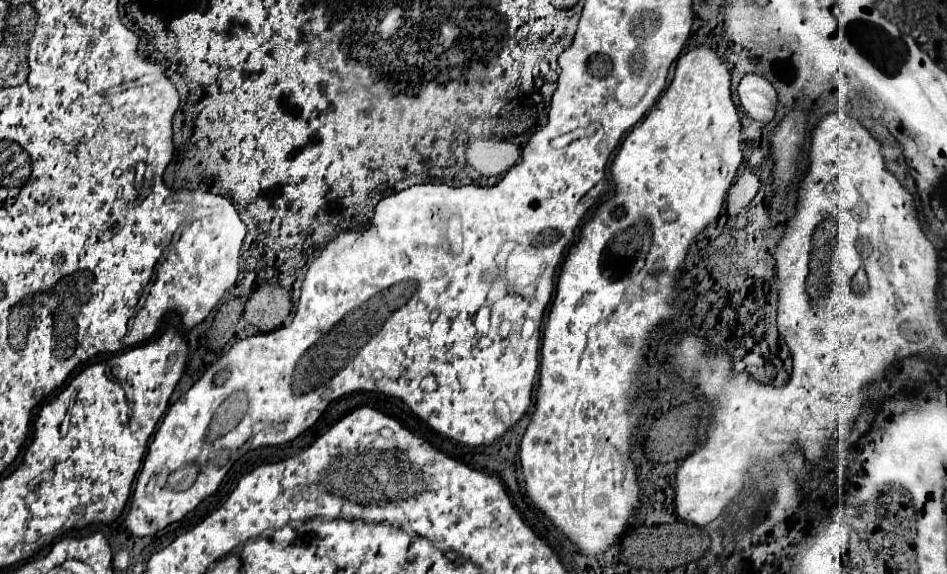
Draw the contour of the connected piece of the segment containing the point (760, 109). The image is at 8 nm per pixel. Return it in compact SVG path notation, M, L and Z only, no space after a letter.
M746 74L738 86L738 96L742 108L752 120L766 124L774 119L778 98L774 86L766 78Z

